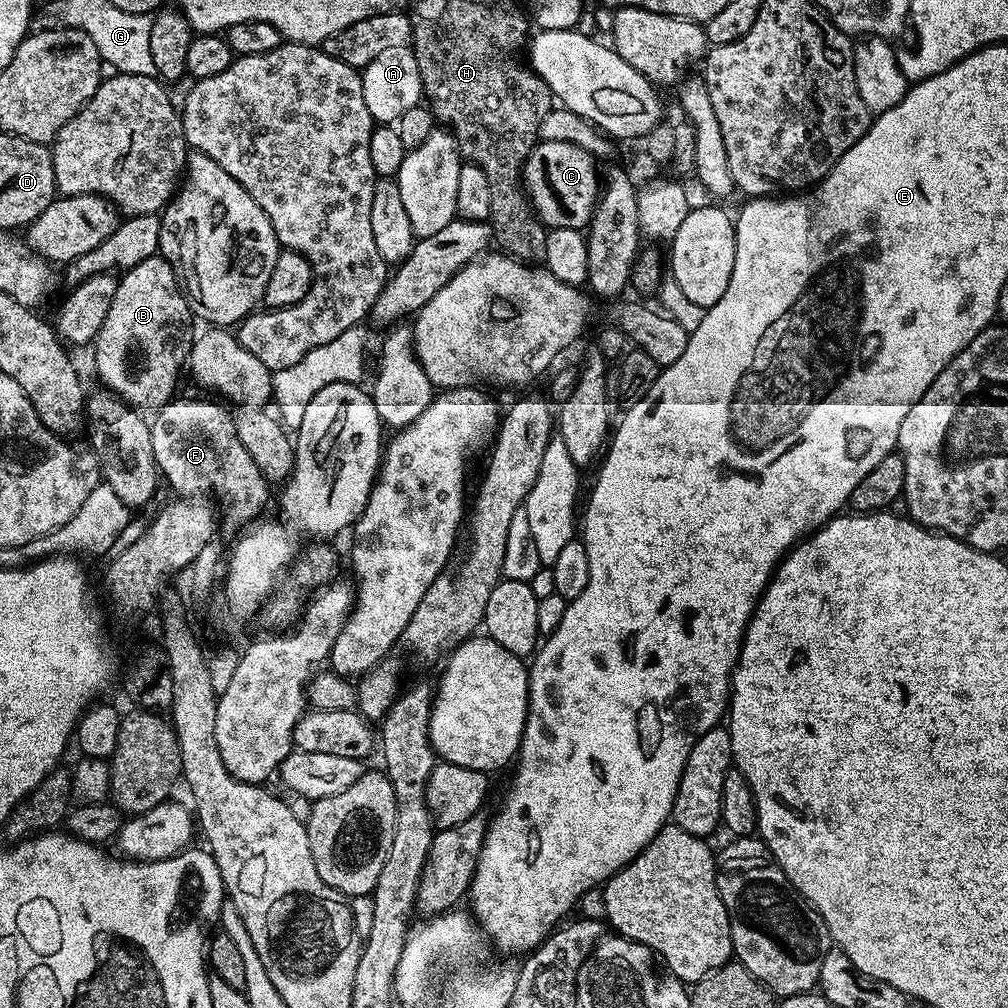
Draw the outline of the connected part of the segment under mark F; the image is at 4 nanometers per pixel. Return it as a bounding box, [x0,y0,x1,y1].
[150,398,270,533]

